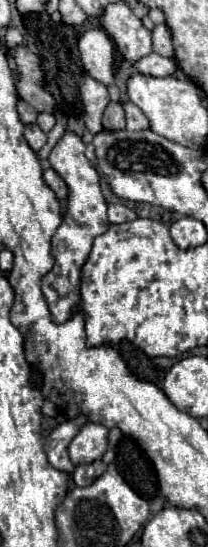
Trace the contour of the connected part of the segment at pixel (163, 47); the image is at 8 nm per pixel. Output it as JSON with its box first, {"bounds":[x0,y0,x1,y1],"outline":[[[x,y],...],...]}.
{"bounds":[153,25,173,59],"outline":[[[157,25],[153,29],[153,51],[167,57],[167,59],[173,59],[173,43],[171,43],[171,33],[165,25]]]}

